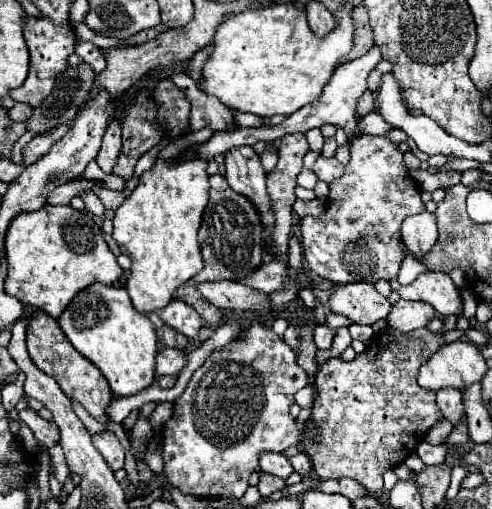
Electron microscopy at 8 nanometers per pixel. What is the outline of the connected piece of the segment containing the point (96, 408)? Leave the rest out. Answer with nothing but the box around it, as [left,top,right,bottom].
[26,311,112,423]

